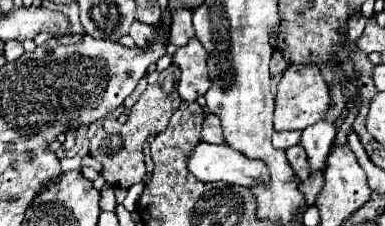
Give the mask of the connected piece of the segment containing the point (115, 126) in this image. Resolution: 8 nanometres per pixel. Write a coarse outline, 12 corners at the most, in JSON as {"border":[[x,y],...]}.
{"border":[[147,86],[125,124],[103,120],[89,142],[101,176],[131,188],[145,174],[143,144],[181,106]]}

